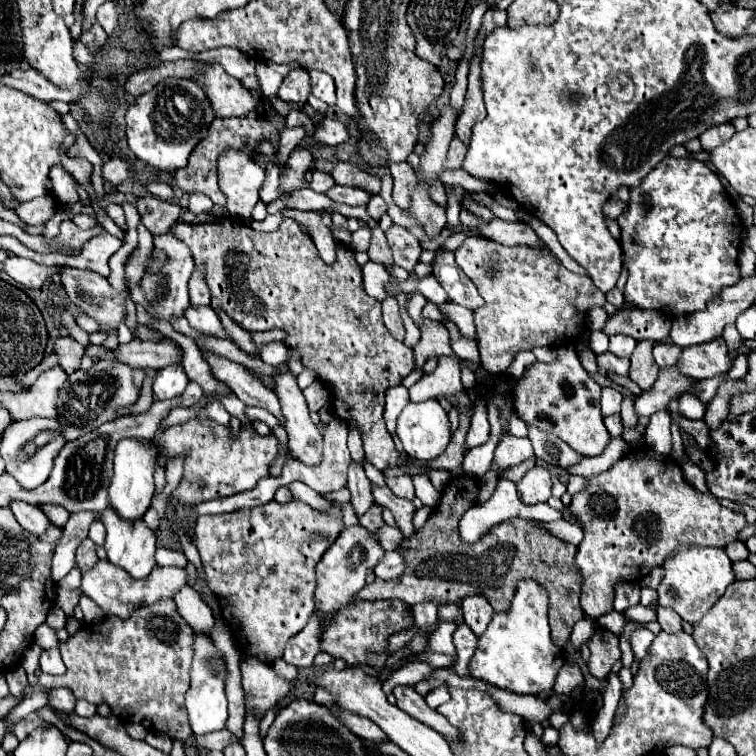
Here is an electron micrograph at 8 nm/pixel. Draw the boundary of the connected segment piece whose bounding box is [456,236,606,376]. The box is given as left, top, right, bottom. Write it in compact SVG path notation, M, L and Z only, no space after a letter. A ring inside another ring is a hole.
M468 236L456 250L456 262L462 268L462 272L474 282L474 286L478 288L480 296L486 302L482 308L474 312L474 322L476 322L482 366L494 376L504 374L514 354L520 350L572 342L578 336L578 332L584 328L584 320L586 320L584 314L592 306L602 306L606 302L604 294L594 286L590 278L566 270L552 252L542 252L526 246L504 246L486 238Z

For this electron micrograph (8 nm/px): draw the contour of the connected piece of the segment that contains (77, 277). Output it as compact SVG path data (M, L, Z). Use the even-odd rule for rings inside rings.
M68 268L62 274L62 284L64 290L70 298L70 302L74 306L78 306L84 314L88 314L90 318L94 318L98 322L98 332L110 334L110 330L118 330L118 324L124 320L126 316L126 300L128 300L128 290L122 292L114 292L114 288L110 286L108 278L92 272L92 270L78 270L78 268Z

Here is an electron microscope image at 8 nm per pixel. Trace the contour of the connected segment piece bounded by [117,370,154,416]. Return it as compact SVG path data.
M147 370L144 377L143 388L141 389L141 395L138 401L127 408L121 408L117 411L119 416L128 414L140 414L148 410L154 402L154 394L152 391L152 374L153 370Z

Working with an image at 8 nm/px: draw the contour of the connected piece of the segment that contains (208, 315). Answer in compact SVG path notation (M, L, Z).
M188 306L186 308L186 314L184 314L190 322L192 328L200 330L200 332L206 332L206 334L216 334L220 338L224 338L224 332L222 332L222 324L216 316L216 312L210 308L210 306Z

